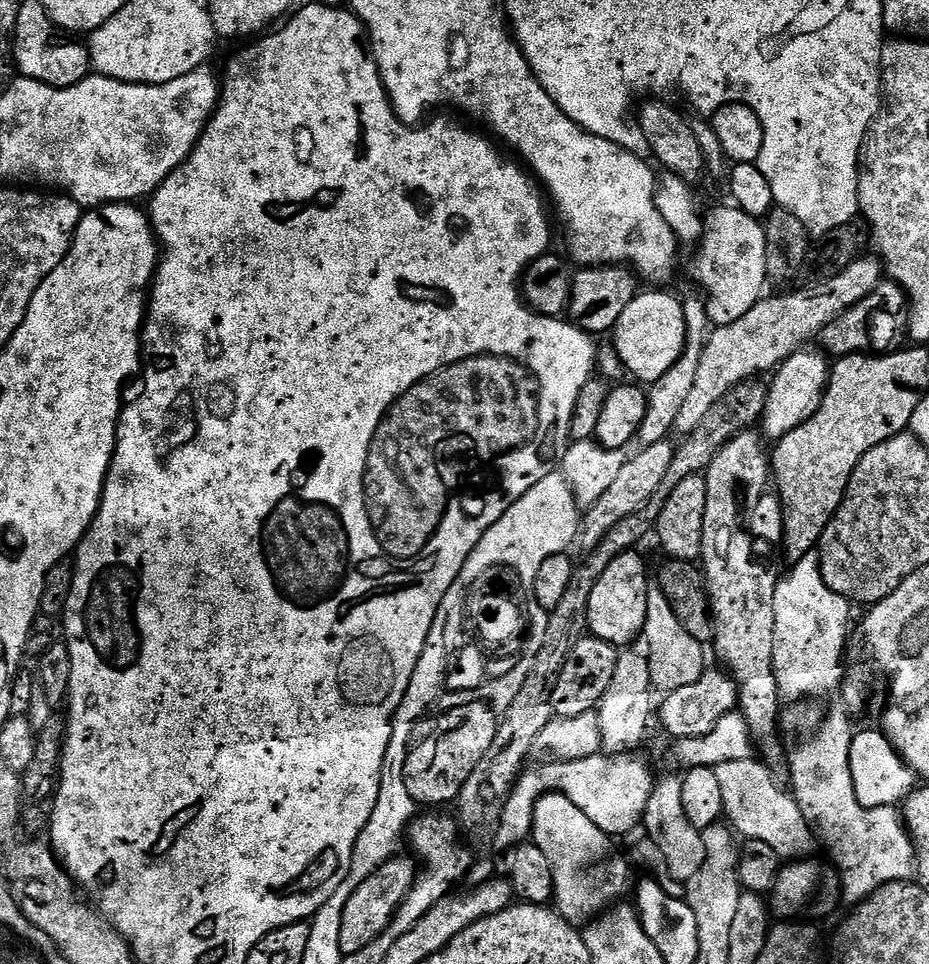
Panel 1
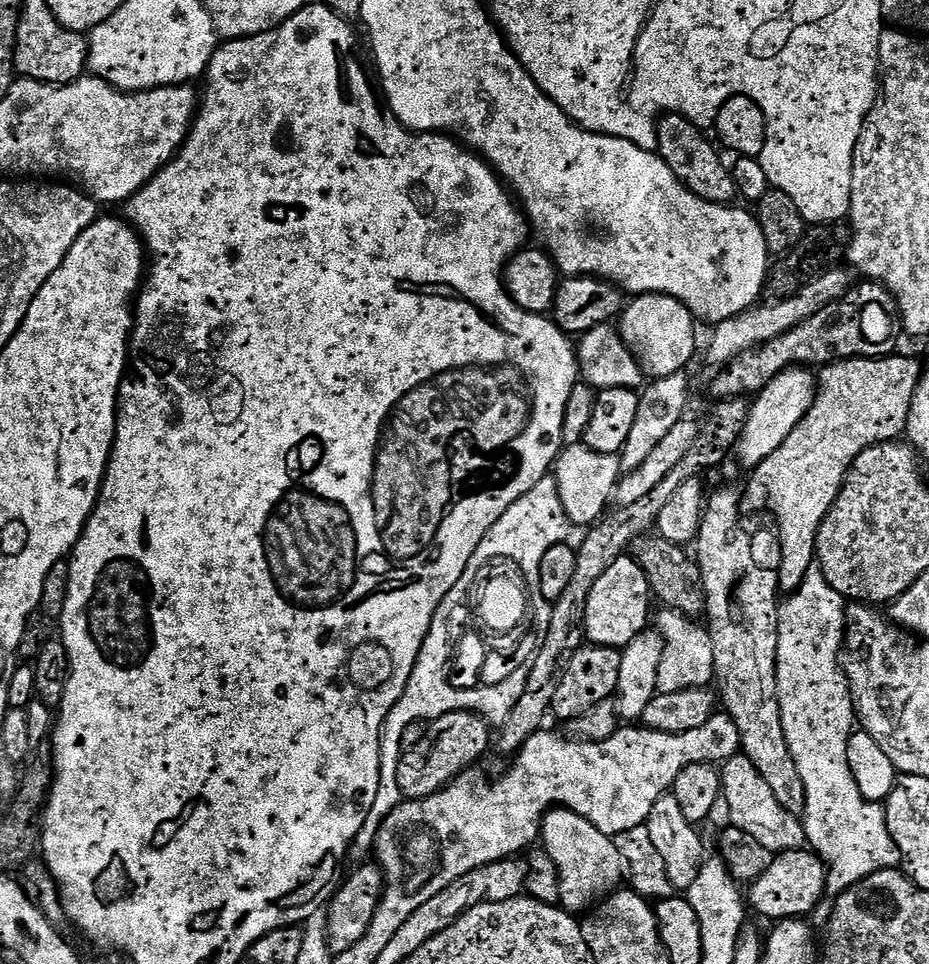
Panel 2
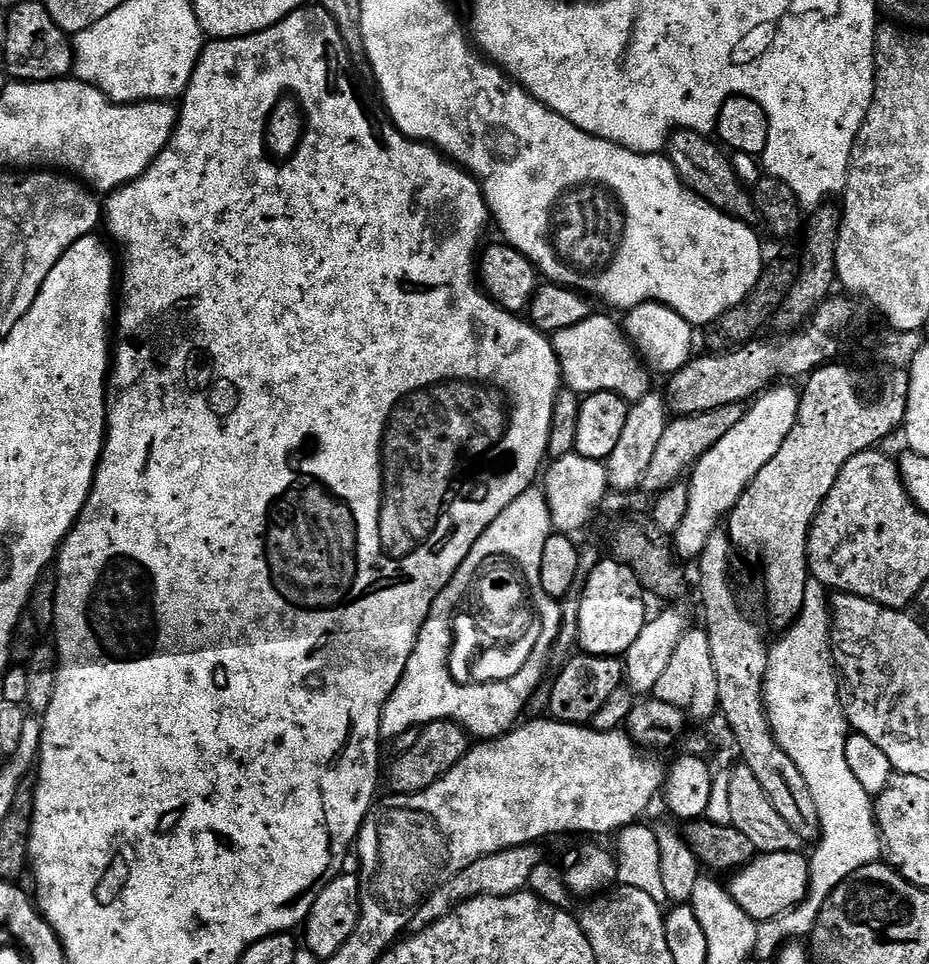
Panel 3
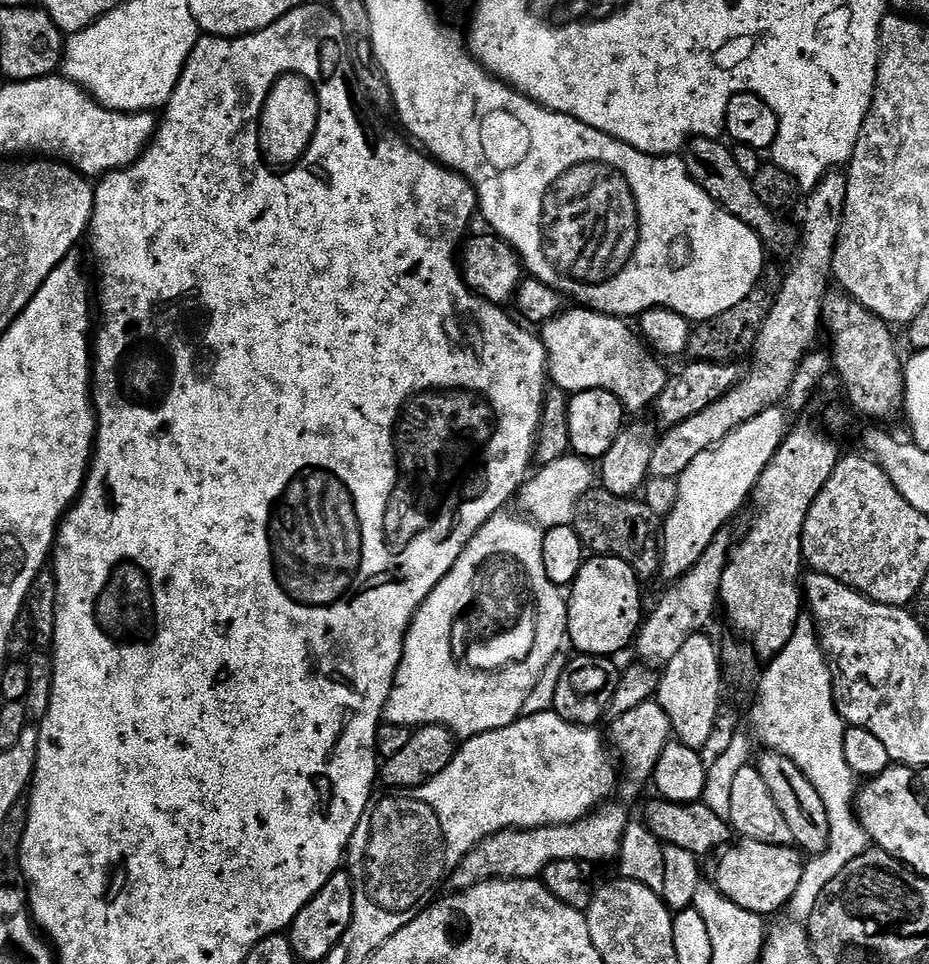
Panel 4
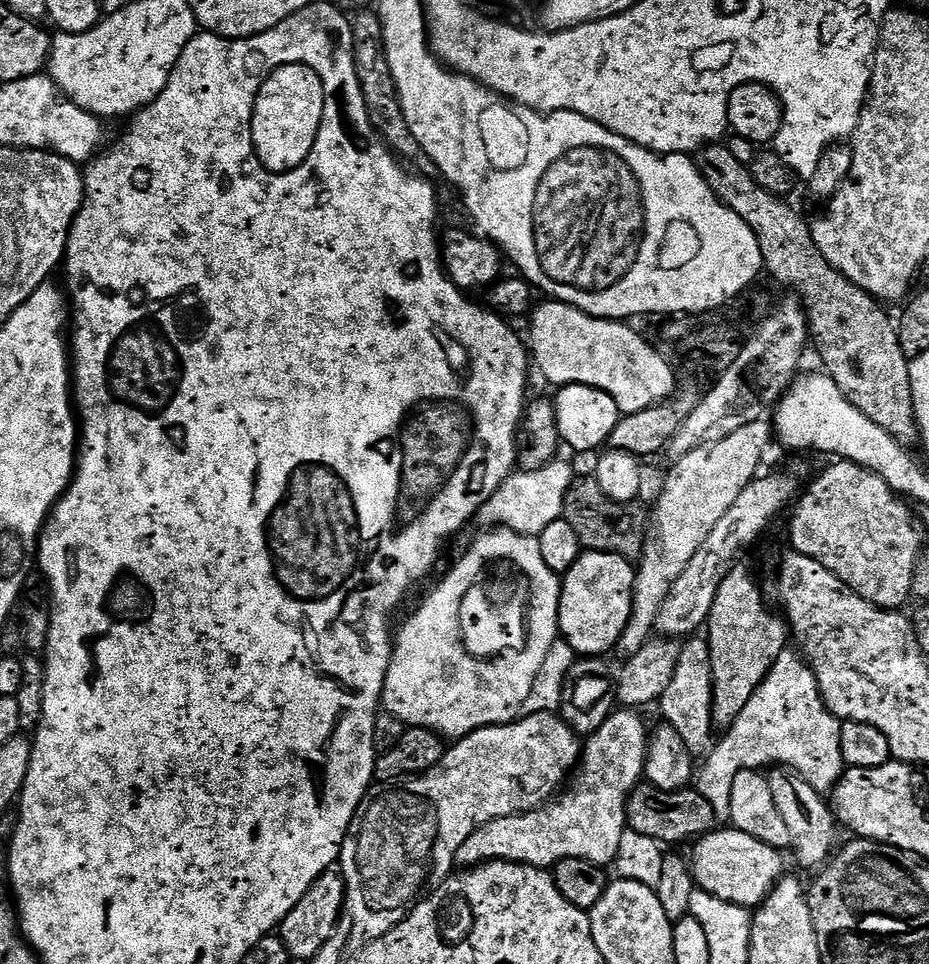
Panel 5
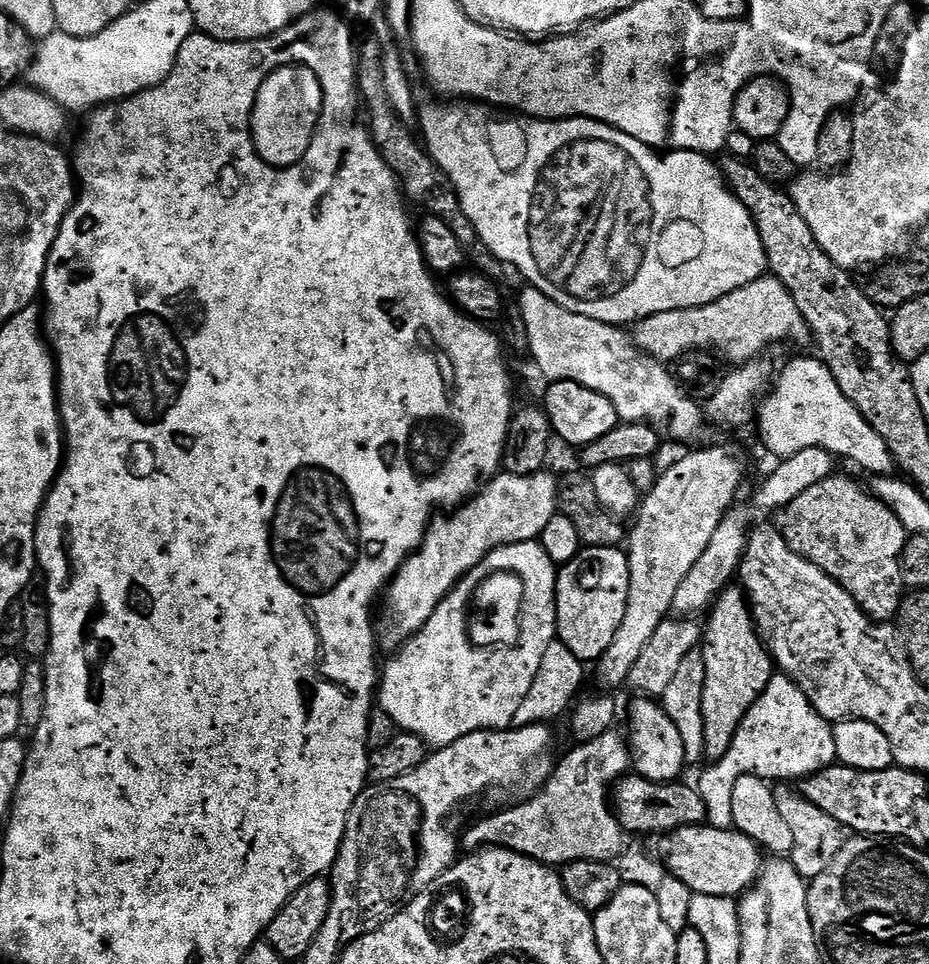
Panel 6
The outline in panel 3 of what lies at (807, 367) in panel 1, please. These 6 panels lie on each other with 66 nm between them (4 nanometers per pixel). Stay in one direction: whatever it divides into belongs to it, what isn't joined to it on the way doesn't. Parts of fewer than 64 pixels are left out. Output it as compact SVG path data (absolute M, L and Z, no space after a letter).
M773 386L755 397L738 426L723 436L691 469L692 480L687 481L686 518L682 518L682 526L678 526L674 534L674 551L681 561L695 561L700 557L708 539L718 530L738 498L742 498L746 486L750 486L754 474L778 454L782 442L786 442L786 434L794 430L800 392L780 387L784 386Z

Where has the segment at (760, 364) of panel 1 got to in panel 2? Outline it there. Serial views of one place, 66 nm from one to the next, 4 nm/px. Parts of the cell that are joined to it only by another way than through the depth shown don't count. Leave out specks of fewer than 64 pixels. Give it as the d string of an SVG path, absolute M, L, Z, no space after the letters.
M847 267L844 268L838 269L837 272L824 272L817 280L809 279L800 292L790 298L767 302L768 304L761 303L749 308L741 316L723 320L715 325L711 329L712 341L708 344L709 362L716 364L715 366L729 364L735 356L741 356L752 348L759 348L760 345L786 334L814 314L818 314L818 310L822 310L826 305L841 300L854 284L853 273Z

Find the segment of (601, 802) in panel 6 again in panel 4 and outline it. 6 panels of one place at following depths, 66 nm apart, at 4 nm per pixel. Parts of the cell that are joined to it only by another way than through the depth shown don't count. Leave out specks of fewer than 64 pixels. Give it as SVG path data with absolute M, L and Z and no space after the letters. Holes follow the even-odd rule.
M654 698L642 702L642 706L634 706L634 710L629 710L627 714L615 717L611 723L612 729L606 732L606 736L610 741L611 751L618 760L620 755L619 763L622 765L622 783L618 788L618 796L624 800L636 800L645 791L640 782L651 781L662 750L673 739L672 723L670 718L666 718L666 710L662 710L662 706ZM605 803L592 815L573 824L551 824L545 828L518 828L486 838L477 848L470 850L470 854L466 854L466 858L462 858L462 862L458 862L456 868L452 869L446 880L447 887L452 887L451 891L457 893L478 886L482 880L534 880L543 874L546 866L550 866L550 862L578 860L591 866L591 864L600 864L603 860L615 861L620 853L623 834L630 823L630 817L622 805L612 803Z

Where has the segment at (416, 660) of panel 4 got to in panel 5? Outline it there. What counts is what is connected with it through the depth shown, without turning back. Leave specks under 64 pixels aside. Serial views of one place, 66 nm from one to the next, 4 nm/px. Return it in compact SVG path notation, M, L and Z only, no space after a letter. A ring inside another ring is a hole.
M469 547L467 552L472 560L461 555L460 568L454 569L425 598L424 605L401 628L399 625L390 666L386 670L382 701L383 711L397 716L401 725L428 728L452 742L479 728L510 724L523 713L534 678L538 678L538 670L542 670L542 662L550 646L554 646L560 626L561 581L546 566L542 556L532 556L524 568L528 568L528 576L532 576L532 584L536 584L536 604L532 604L532 636L525 653L495 664L480 664L464 656L460 640L456 640L456 608L460 608L461 590L468 588L468 580L472 580L472 572L476 572L476 551ZM419 708L444 708L444 712L416 712Z

